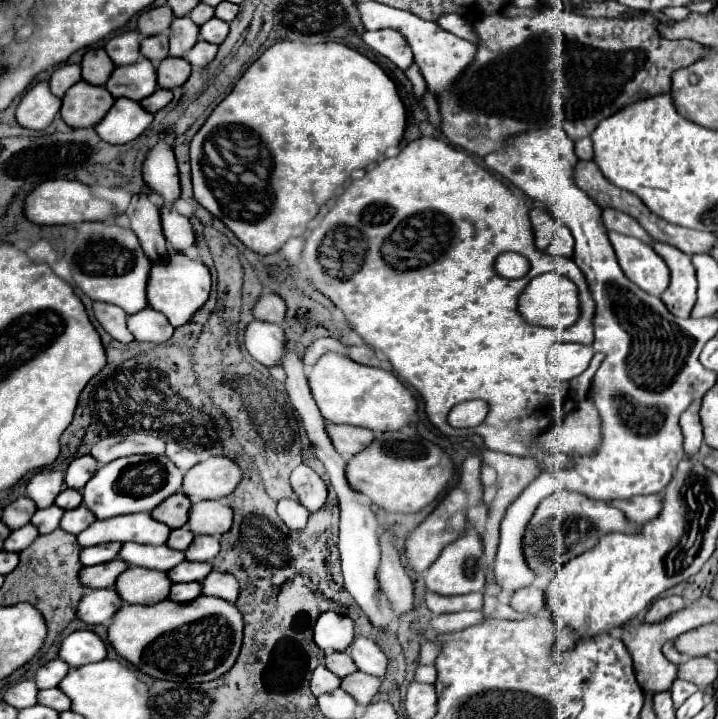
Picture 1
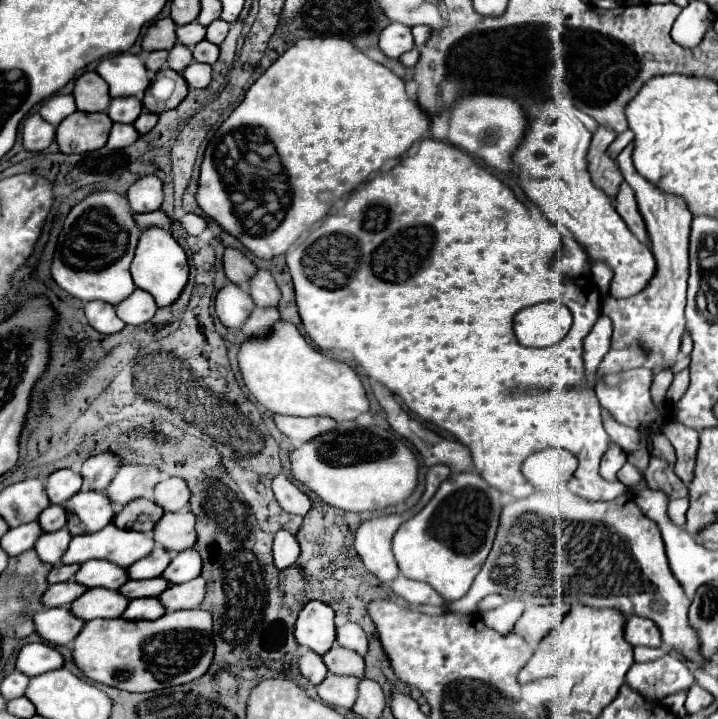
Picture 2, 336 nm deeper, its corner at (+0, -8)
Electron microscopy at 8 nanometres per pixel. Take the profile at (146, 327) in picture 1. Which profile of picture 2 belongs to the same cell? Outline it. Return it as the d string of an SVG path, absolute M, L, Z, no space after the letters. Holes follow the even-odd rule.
M136 290L132 296L128 296L128 300L120 302L116 306L116 314L120 320L124 320L130 326L140 326L152 320L152 316L156 314L156 304L152 300L152 296L148 296L148 292L144 290Z

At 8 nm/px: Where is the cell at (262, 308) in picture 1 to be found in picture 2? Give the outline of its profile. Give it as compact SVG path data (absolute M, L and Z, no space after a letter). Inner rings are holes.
M226 248L224 252L224 270L226 278L238 286L248 286L248 280L258 272L258 268L234 248Z

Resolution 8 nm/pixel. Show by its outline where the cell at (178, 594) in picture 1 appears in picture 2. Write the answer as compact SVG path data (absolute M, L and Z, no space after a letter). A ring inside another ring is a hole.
M156 596L152 598L136 598L130 600L124 618L126 620L156 620L160 616L164 616L166 608L160 600L156 600Z

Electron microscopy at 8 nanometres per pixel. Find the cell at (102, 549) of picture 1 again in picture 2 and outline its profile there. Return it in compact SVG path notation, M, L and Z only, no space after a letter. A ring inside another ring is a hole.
M56 564L56 566L52 568L52 572L48 574L48 580L50 580L50 584L72 580L78 570L80 570L80 564L60 564L60 566Z

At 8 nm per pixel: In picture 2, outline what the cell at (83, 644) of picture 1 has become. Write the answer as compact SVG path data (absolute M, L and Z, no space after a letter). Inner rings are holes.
M38 642L38 644L26 644L16 660L16 668L28 676L38 676L38 674L46 674L50 670L62 668L64 666L64 658L62 654L46 644L46 642Z

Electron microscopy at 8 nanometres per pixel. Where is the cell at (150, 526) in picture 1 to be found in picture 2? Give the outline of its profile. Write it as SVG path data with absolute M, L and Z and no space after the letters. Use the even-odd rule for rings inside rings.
M108 524L108 528L102 528L100 532L74 536L68 550L62 556L62 562L84 564L92 558L100 558L120 564L122 568L128 568L140 558L148 556L152 550L154 550L152 534L122 530L114 524Z

